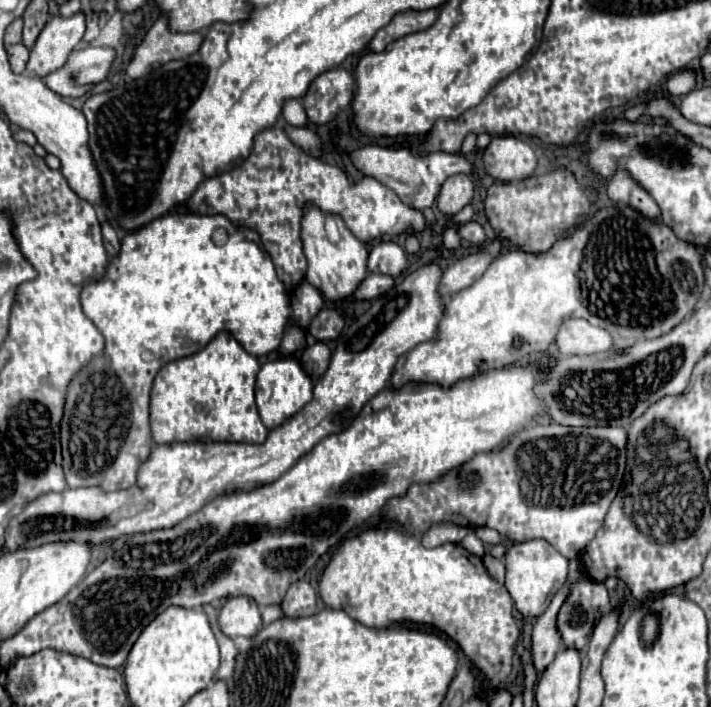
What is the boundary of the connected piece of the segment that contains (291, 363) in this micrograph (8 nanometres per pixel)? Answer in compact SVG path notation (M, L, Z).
M274 358L262 364L256 380L256 406L258 414L268 430L280 426L290 416L300 412L302 404L312 400L312 380L294 358Z

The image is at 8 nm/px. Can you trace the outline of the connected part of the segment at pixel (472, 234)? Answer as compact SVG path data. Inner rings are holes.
M468 222L464 226L458 228L460 230L460 236L464 240L468 240L472 246L482 246L486 242L486 234L484 234L484 228L478 224L478 222Z

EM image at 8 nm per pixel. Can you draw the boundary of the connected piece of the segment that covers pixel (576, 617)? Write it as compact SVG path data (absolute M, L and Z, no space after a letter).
M586 578L574 580L556 620L564 648L578 648L582 652L590 642L600 614L610 608L610 594L604 584Z

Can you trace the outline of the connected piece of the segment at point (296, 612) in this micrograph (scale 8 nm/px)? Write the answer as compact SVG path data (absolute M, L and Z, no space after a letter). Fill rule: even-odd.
M298 580L290 586L286 598L282 600L284 616L312 616L316 612L316 592L306 580Z

